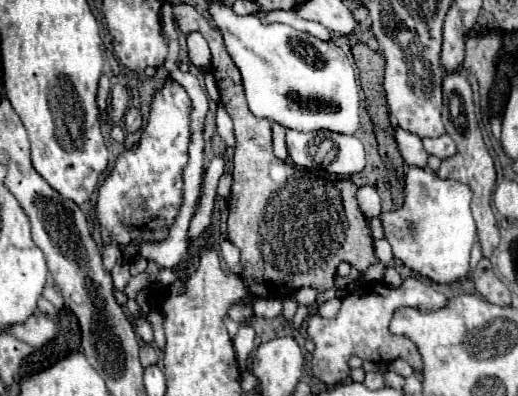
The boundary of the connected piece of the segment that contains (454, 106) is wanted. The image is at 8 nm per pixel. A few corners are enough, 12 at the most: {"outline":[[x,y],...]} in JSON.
{"outline":[[446,75],[442,109],[458,153],[436,175],[470,185],[484,257],[500,243],[490,195],[494,161],[474,115],[472,87]]}

